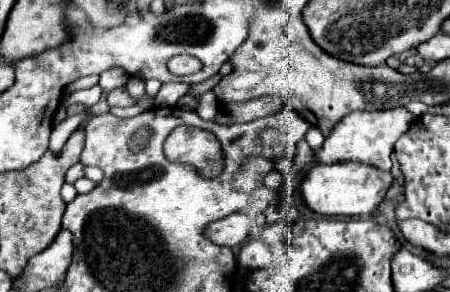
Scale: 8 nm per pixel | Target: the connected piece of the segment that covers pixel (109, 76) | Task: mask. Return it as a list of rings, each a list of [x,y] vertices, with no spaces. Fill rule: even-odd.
[[[110,68],[110,70],[106,70],[106,72],[100,74],[100,88],[104,92],[110,92],[114,88],[124,86],[128,82],[128,78],[130,76],[128,76],[128,72],[124,68]]]

